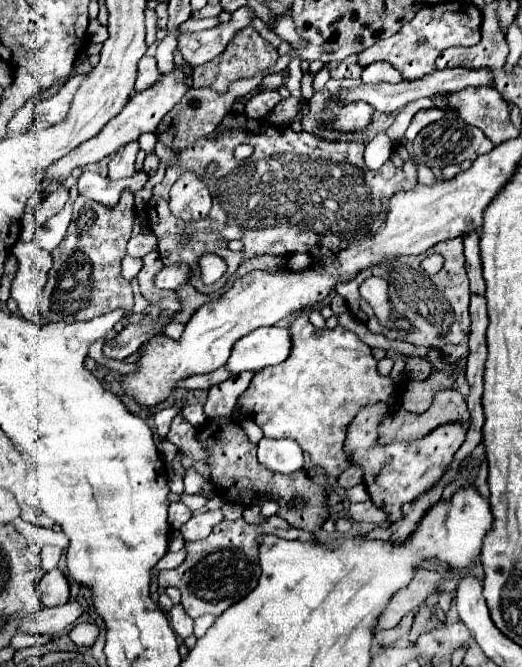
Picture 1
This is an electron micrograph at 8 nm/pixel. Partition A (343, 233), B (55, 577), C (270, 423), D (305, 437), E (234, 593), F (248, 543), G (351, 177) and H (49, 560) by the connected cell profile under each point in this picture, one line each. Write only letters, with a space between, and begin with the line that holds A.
A G
B
C D
E F
H

